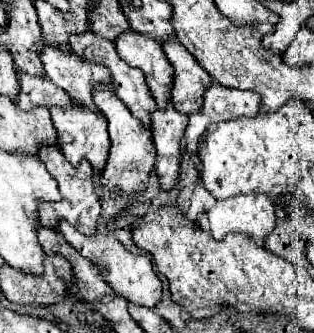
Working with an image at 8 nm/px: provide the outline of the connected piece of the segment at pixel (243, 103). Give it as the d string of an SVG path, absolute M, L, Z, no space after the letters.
M215 83L205 93L205 105L199 113L189 117L189 125L185 131L185 149L189 155L197 155L201 135L209 125L239 117L255 117L259 113L259 95L251 91L235 91L227 87L219 87Z

